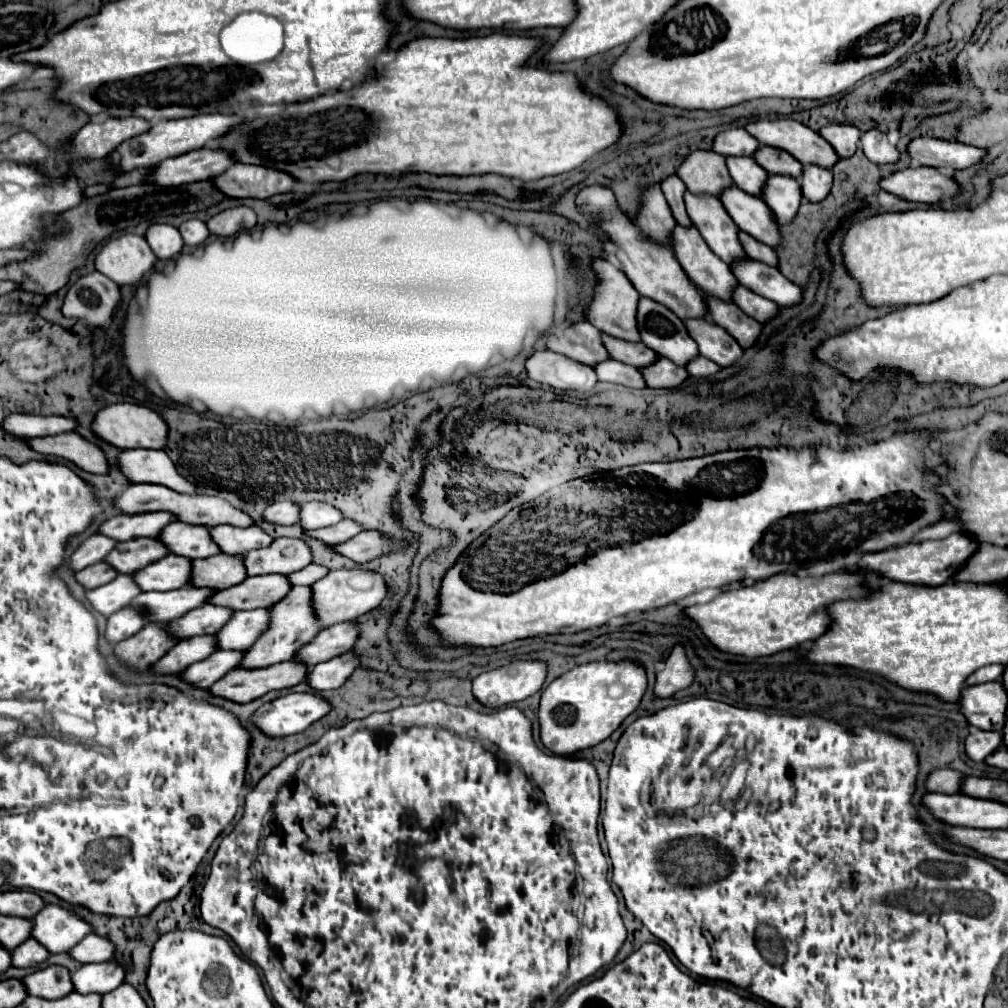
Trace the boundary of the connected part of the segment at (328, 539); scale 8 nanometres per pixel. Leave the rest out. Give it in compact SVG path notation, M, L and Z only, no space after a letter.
M341 520L333 526L327 528L319 528L319 530L309 530L307 534L311 538L317 538L325 544L339 544L349 540L349 536L355 536L357 532L361 532L361 528L357 528L357 524L353 524L353 520Z

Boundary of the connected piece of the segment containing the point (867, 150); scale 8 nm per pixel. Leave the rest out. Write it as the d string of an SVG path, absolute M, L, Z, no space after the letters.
M879 130L865 132L861 136L861 148L873 164L893 164L899 160L899 150Z

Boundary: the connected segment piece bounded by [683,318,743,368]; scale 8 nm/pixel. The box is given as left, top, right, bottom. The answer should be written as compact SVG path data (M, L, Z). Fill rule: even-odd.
M689 318L683 322L689 336L697 342L701 356L713 360L721 368L731 366L737 358L741 358L743 350L737 344L737 340L731 334L727 334L727 330L723 330L721 326L709 322L709 318L703 318L703 320Z

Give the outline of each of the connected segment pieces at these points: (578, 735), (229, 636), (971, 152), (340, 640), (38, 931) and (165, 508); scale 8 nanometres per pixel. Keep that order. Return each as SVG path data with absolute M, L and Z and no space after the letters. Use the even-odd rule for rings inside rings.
M603 660L603 662L581 664L581 666L565 672L557 680L553 680L541 694L539 738L541 738L543 746L559 756L571 756L579 750L597 746L599 742L609 738L621 726L621 722L639 706L639 702L645 694L645 688L647 688L645 670L641 666L637 666L635 662L619 662L617 664L617 662Z
M259 608L257 612L233 612L227 624L215 634L217 650L245 650L253 640L265 630L267 624L267 608Z
M921 136L907 144L907 154L913 166L929 166L945 174L953 174L957 170L977 164L985 156L985 150L951 140Z
M345 622L345 624L335 624L333 628L325 628L311 642L307 642L297 650L295 660L305 664L307 668L313 668L319 662L345 654L355 644L357 634L359 628L355 622Z
M49 904L43 906L31 920L31 938L45 946L51 954L69 952L81 936L89 934L89 924L77 918L71 910Z
M131 484L131 486L127 486L125 492L115 498L115 508L119 512L123 512L123 514L169 512L179 522L193 524L193 526L209 526L209 528L219 526L219 524L229 524L229 526L245 528L245 526L253 524L253 520L245 512L233 508L231 504L225 504L225 500L217 500L217 496L201 496L201 494L187 496L187 494L173 492L173 490L169 490L165 486L159 486L159 484Z

